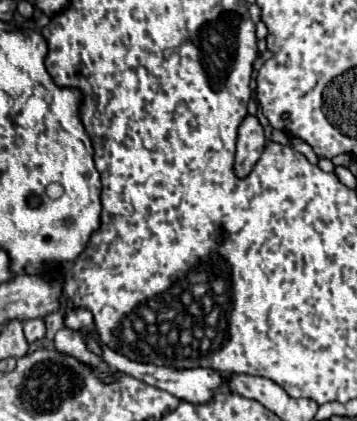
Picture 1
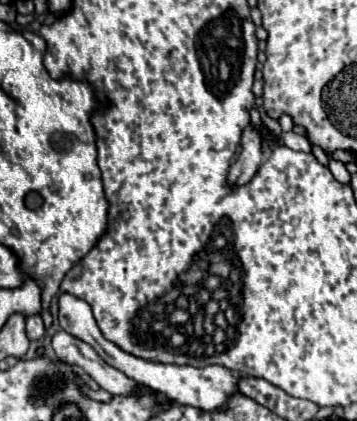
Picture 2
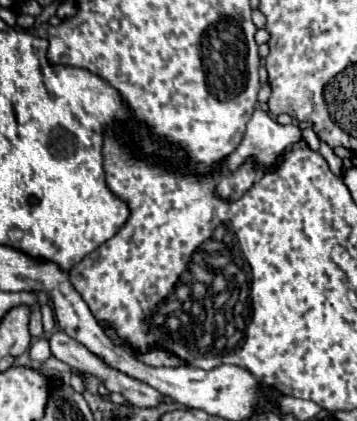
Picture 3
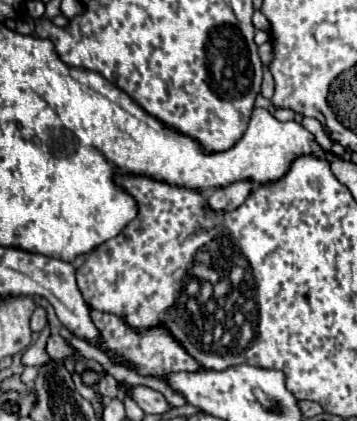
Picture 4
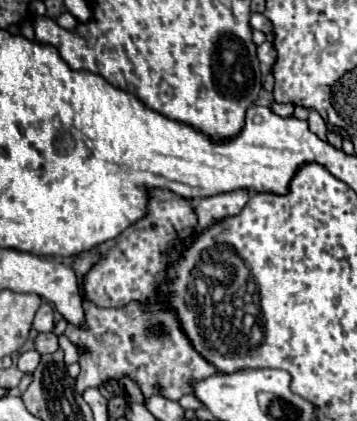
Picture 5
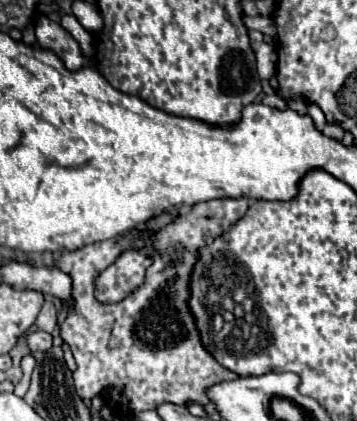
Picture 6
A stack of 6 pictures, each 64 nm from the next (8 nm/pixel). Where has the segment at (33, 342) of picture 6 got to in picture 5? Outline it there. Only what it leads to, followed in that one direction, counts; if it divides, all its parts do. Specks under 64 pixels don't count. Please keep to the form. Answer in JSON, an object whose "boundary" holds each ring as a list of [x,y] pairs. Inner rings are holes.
{"boundary":[[[38,334],[34,338],[34,350],[40,354],[52,354],[58,348],[58,338],[54,334]]]}

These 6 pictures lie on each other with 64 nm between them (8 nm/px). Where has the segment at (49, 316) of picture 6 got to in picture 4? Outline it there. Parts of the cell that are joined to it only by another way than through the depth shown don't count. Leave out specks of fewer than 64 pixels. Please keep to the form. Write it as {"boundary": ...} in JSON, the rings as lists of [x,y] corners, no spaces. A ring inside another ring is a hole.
{"boundary":[[[38,306],[38,308],[34,310],[34,314],[32,314],[32,322],[30,322],[30,326],[32,326],[32,330],[34,330],[34,332],[42,332],[42,330],[46,328],[46,324],[48,324],[46,308]]]}

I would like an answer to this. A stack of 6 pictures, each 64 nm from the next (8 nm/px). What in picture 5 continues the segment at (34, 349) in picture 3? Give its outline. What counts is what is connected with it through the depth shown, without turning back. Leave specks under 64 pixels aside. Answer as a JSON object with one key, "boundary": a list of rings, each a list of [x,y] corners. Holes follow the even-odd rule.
{"boundary":[[[28,350],[28,352],[24,352],[24,354],[20,356],[18,368],[20,368],[24,374],[32,374],[34,368],[38,366],[38,362],[40,362],[40,354],[38,354],[36,350]]]}

